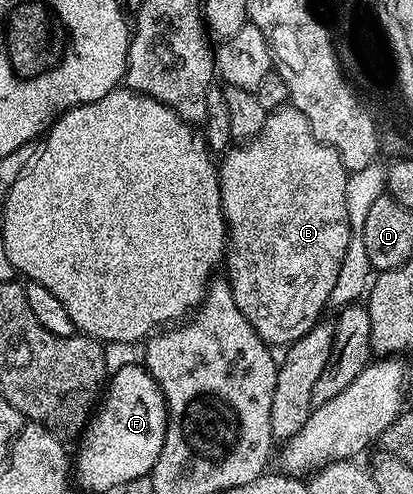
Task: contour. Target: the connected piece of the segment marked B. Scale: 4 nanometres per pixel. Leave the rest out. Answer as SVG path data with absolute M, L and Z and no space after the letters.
M282 106L267 115L264 126L256 135L249 137L237 148L231 147L229 151L221 157L220 171L218 173L218 185L222 191L222 214L226 217L226 231L228 239L224 253L225 275L230 281L232 298L248 318L248 322L260 334L260 338L271 346L289 346L295 344L301 336L308 334L315 324L319 323L321 314L330 304L332 286L336 286L336 278L340 274L340 262L344 262L344 254L350 248L350 219L348 218L348 202L346 201L346 178L347 170L342 164L342 159L338 156L335 148L330 148L316 138L316 134L310 129L308 118L300 114L300 110L293 106Z

